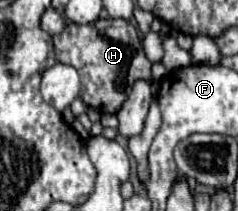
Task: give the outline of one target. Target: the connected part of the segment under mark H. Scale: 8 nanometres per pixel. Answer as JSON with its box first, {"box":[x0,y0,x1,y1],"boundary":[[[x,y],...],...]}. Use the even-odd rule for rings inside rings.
{"box":[53,19,151,113],"boundary":[[[97,19],[95,23],[67,23],[63,33],[53,35],[55,57],[71,65],[81,77],[81,99],[99,113],[117,113],[135,79],[151,81],[151,61],[145,57],[137,29],[125,19]]]}

